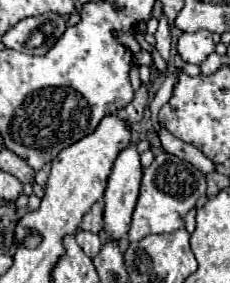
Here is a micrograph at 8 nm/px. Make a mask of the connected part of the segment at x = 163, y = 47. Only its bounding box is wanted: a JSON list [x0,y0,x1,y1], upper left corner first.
[155,17,171,63]

